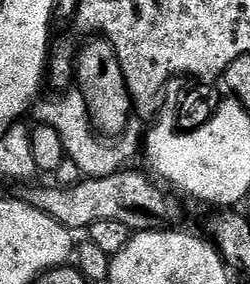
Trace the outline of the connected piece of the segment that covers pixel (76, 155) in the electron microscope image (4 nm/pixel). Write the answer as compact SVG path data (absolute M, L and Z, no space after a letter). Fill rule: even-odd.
M70 88L63 94L56 96L57 99L36 100L29 112L34 124L56 129L57 135L61 137L62 144L65 145L67 158L76 162L81 169L84 178L101 179L113 176L124 168L125 157L122 149L113 144L116 142L105 142L98 137L95 129L91 125L91 118L88 115L88 105L85 103L82 90ZM107 143L107 144L104 144Z

